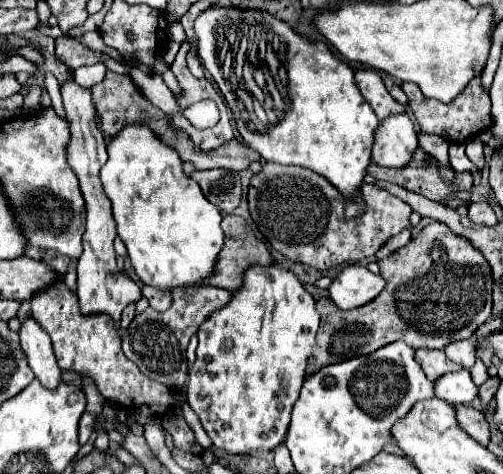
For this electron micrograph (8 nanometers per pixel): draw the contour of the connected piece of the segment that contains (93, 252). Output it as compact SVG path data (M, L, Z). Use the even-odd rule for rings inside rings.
M67 79L61 83L61 95L63 95L63 107L71 131L71 139L67 143L67 163L73 169L73 173L79 179L81 193L85 197L85 207L87 207L87 229L83 235L83 255L79 257L77 263L77 297L83 313L107 313L113 317L117 332L122 338L125 330L120 326L121 311L125 309L127 303L137 303L143 295L141 289L117 269L115 265L115 249L113 241L117 237L117 227L115 219L111 215L111 203L103 191L101 179L99 179L99 169L107 161L107 151L105 151L105 137L97 125L97 111L95 103L91 97L91 91L85 87L79 87L75 81Z

